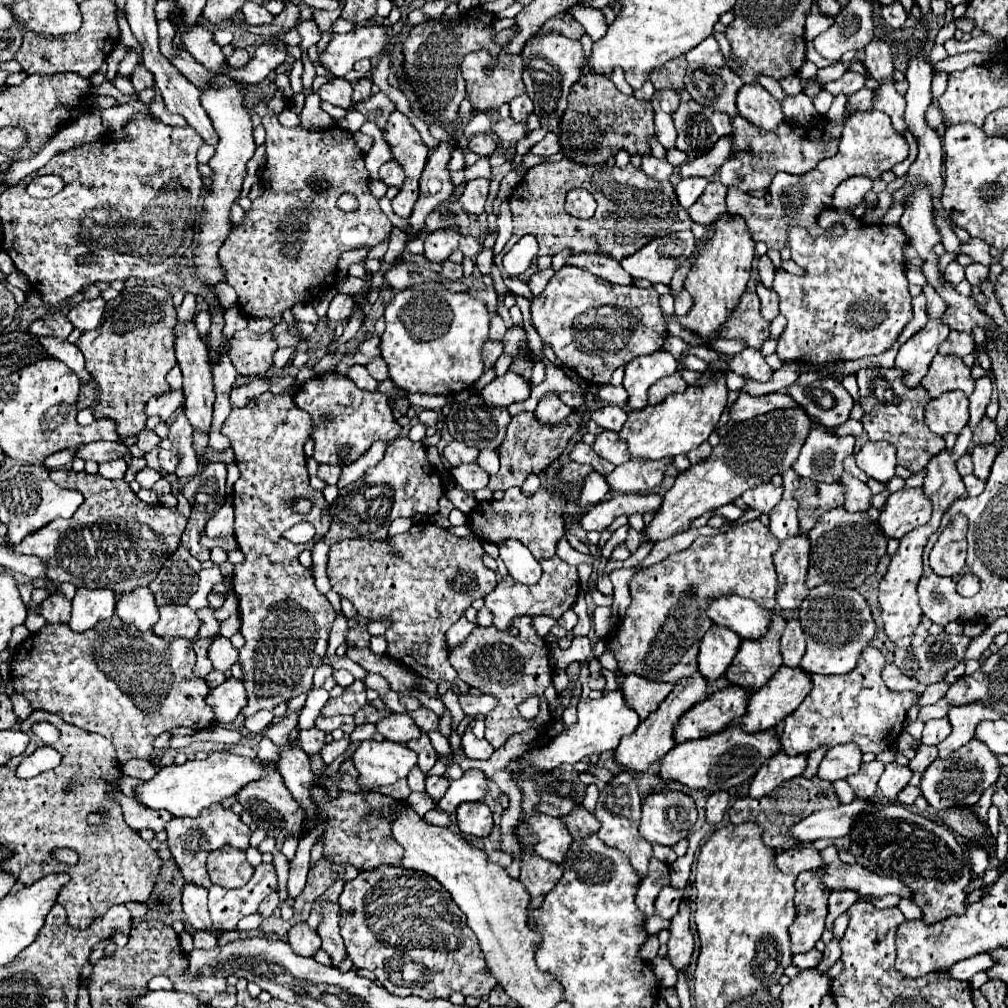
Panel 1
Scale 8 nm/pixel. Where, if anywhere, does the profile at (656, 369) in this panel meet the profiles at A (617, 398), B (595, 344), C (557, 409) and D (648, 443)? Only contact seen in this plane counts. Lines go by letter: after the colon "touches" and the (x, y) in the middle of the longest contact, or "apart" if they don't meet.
A: touches (627, 394)
B: touches (643, 354)
C: apart
D: touches (638, 408)

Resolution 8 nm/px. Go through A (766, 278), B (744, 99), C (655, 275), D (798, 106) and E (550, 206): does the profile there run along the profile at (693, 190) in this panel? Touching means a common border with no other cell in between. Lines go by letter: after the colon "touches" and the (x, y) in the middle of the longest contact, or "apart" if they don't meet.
A: apart
B: apart
C: apart
D: apart
E: touches (677, 200)

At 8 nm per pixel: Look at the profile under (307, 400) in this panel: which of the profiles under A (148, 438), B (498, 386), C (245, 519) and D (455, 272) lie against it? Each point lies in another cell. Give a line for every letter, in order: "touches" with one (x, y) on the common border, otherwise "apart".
A: apart
B: apart
C: touches (305, 412)
D: apart

